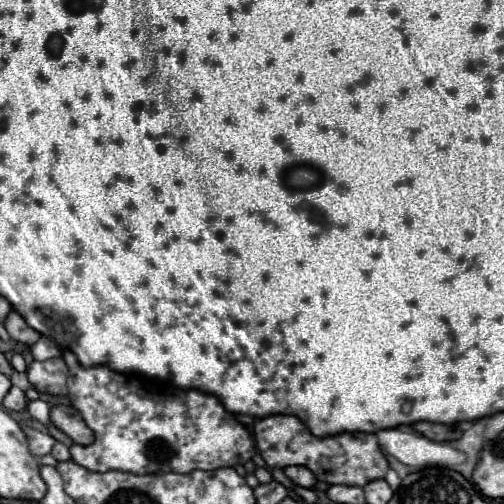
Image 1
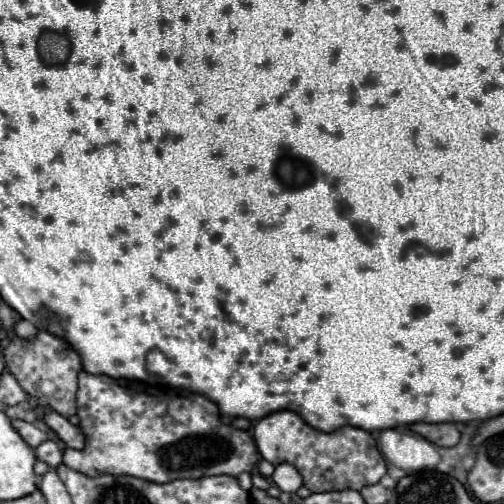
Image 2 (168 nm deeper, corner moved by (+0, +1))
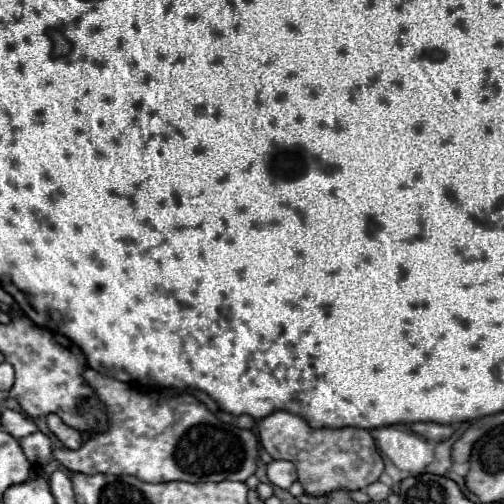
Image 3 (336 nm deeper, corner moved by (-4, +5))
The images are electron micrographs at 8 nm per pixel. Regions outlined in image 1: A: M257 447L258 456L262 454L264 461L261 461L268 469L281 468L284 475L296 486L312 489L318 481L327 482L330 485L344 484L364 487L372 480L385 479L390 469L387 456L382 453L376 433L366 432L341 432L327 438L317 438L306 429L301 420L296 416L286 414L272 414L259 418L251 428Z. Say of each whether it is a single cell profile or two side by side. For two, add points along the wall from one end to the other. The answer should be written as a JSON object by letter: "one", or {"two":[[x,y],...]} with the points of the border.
{"A":{"two":[[283,469],[292,464],[305,465],[317,479]]}}

